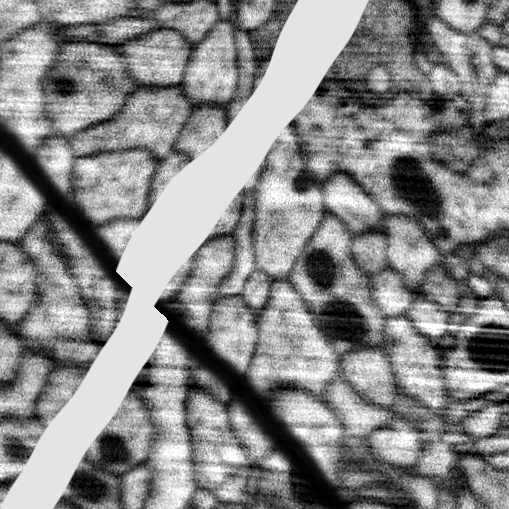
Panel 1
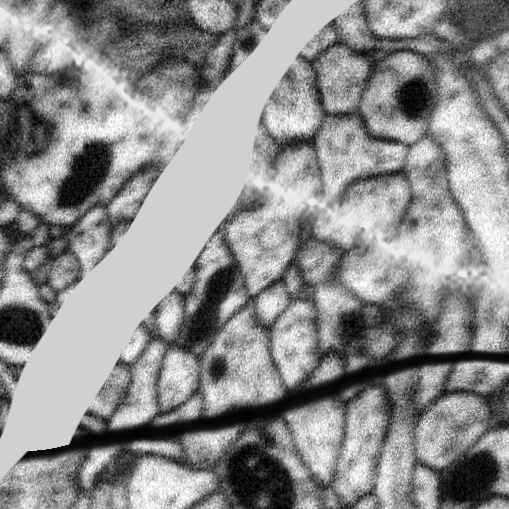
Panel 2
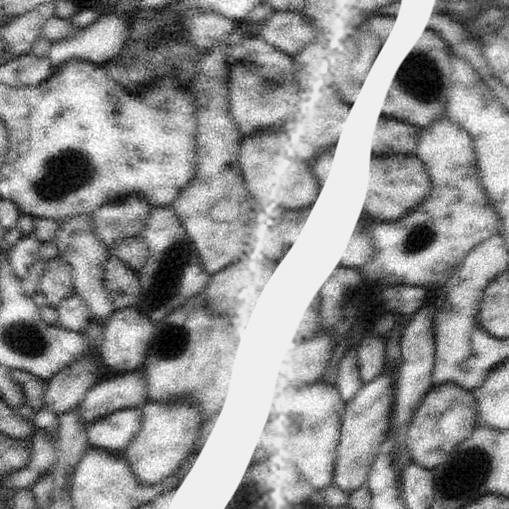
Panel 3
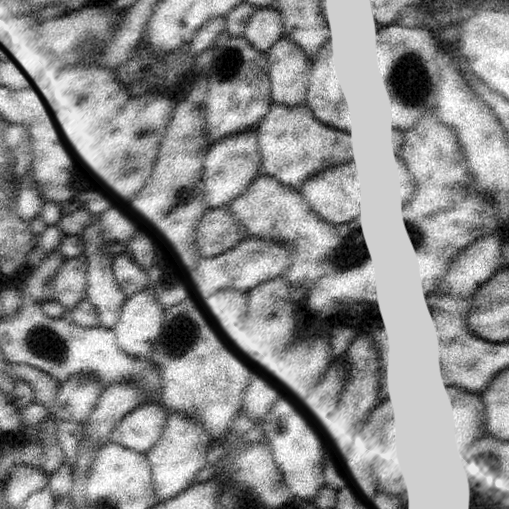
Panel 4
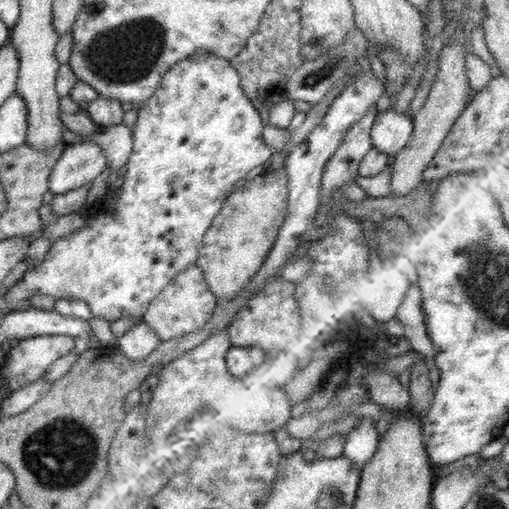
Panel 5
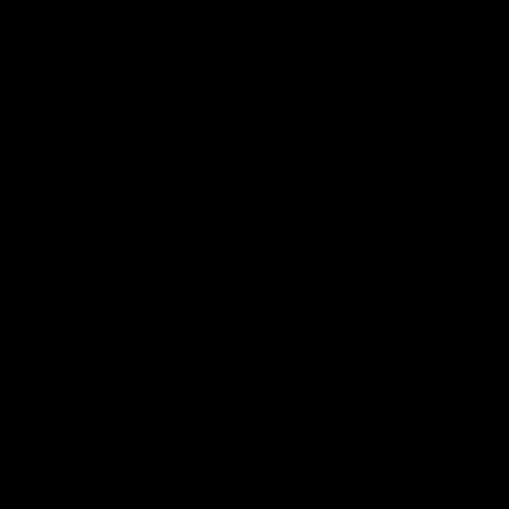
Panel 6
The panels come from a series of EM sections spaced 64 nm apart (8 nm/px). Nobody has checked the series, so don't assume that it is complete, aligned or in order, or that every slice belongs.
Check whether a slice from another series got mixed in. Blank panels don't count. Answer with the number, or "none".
5

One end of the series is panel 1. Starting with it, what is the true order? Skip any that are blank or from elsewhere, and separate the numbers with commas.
1, 2, 3, 4

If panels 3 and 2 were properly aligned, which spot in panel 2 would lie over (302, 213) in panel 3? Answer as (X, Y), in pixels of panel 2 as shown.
(347, 262)

